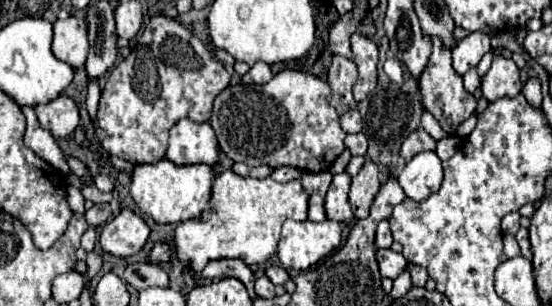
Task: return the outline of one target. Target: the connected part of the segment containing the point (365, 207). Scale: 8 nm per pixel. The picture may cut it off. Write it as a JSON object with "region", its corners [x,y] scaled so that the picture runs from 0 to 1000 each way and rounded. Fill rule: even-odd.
{"region":[[[665,520],[658,552],[639,578],[636,624],[632,624],[632,663],[636,663],[639,703],[647,716],[658,716],[668,703],[668,676],[672,676],[687,611],[690,611],[687,546],[672,520]]]}

